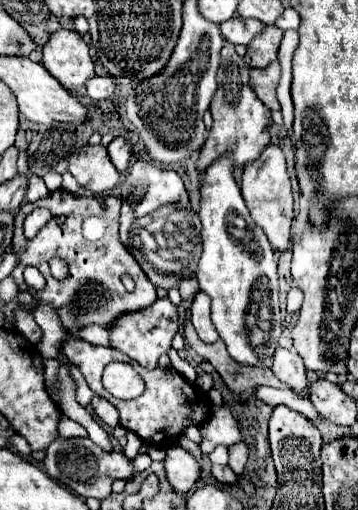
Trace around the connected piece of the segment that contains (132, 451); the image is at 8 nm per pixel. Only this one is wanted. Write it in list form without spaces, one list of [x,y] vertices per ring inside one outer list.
[[[127,432],[127,446],[125,446],[123,454],[125,454],[129,460],[133,460],[133,458],[139,454],[139,448],[141,448],[141,440],[135,438],[133,432]]]

